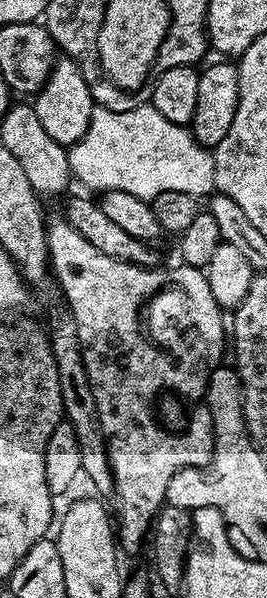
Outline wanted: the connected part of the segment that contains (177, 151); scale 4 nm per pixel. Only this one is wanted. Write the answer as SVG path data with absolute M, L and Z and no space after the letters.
M150 104L123 112L95 107L84 138L69 145L68 155L73 179L95 188L98 194L127 192L153 201L164 190L180 190L199 198L215 191L213 151L200 146L189 127L168 122Z

